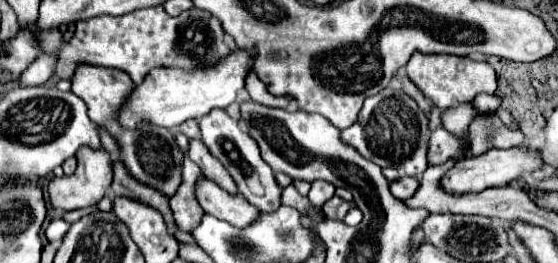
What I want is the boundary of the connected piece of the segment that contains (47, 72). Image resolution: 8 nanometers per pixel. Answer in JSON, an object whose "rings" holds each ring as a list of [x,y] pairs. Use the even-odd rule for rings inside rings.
{"rings":[[[42,53],[36,62],[33,62],[30,68],[26,70],[26,76],[22,76],[22,80],[18,80],[18,84],[24,84],[24,86],[46,84],[53,76],[55,64],[56,54]]]}

